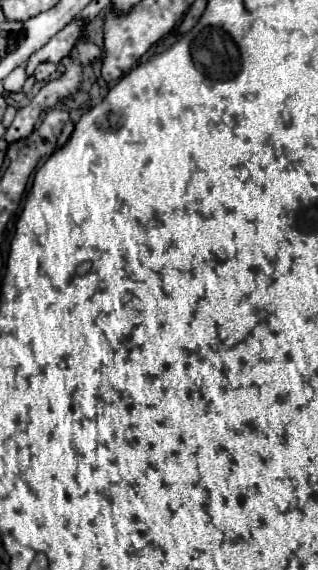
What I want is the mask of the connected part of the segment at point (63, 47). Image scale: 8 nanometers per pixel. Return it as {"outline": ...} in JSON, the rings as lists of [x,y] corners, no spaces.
{"outline":[[[79,16],[75,20],[71,20],[63,30],[59,30],[41,50],[37,50],[35,54],[31,54],[29,62],[27,62],[27,76],[33,74],[33,70],[37,68],[37,64],[41,62],[61,62],[61,58],[69,56],[75,42],[81,38],[83,30],[85,30],[87,22]]]}

